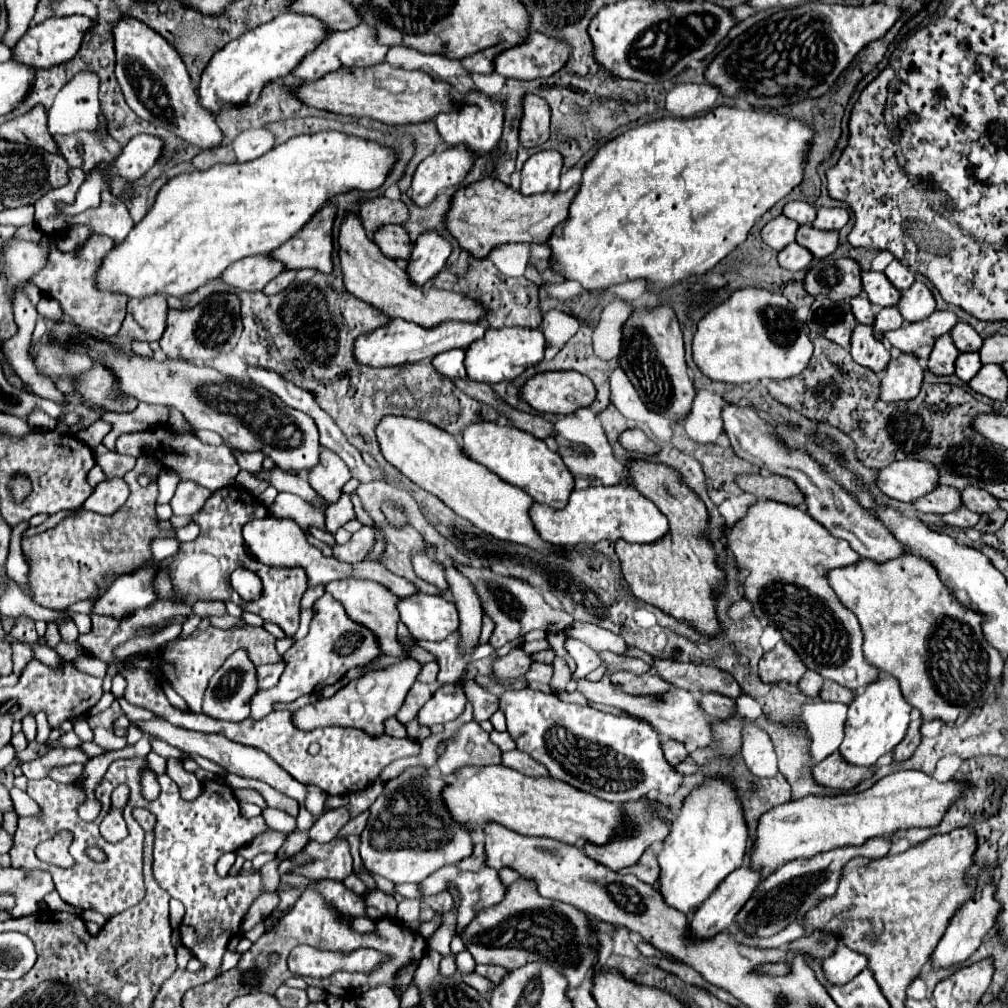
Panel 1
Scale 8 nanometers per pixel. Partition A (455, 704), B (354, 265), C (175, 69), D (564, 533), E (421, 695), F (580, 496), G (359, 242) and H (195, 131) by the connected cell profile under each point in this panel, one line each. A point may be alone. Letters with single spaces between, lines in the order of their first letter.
A
B G
C H
D F
E

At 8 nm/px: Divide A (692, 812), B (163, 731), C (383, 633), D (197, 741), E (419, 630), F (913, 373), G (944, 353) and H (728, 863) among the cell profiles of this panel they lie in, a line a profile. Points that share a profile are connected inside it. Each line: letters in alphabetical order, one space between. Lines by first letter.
A H
B D
C
E
F
G

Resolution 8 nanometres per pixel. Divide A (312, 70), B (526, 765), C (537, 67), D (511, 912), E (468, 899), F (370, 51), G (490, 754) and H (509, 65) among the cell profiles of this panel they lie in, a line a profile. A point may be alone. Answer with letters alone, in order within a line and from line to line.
A F
B
C H
D
E
G

